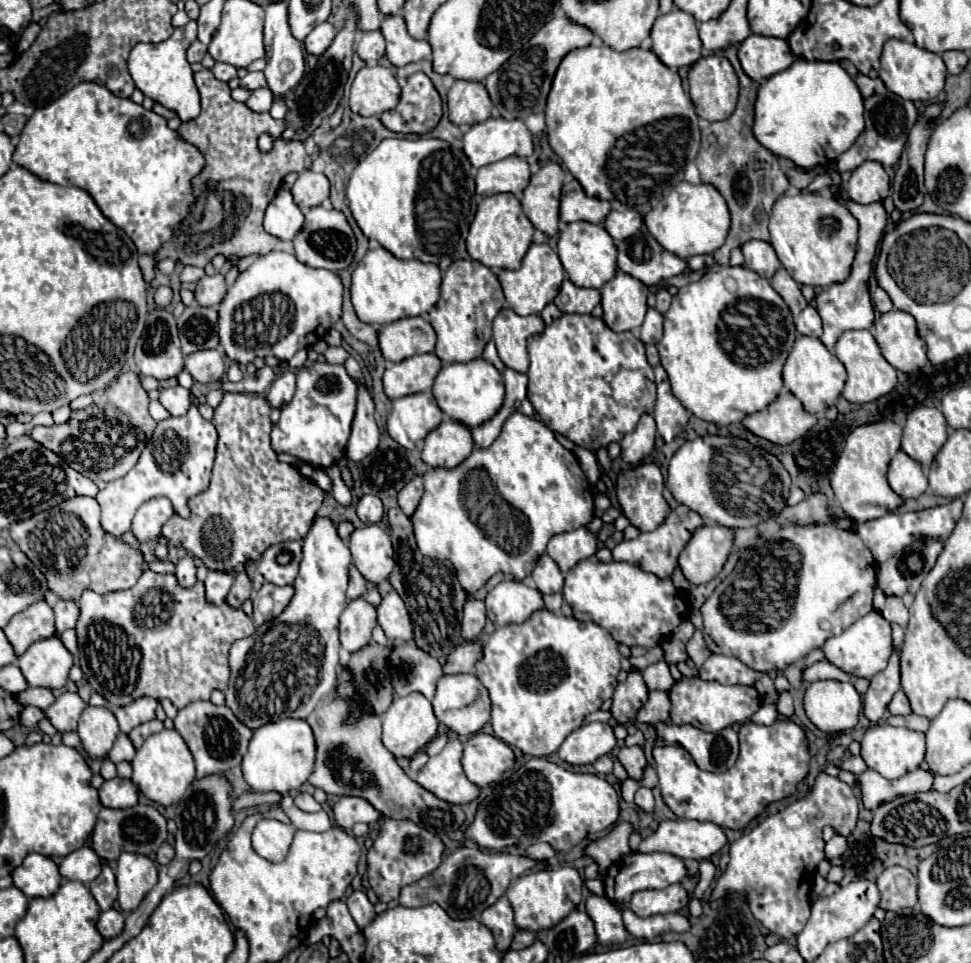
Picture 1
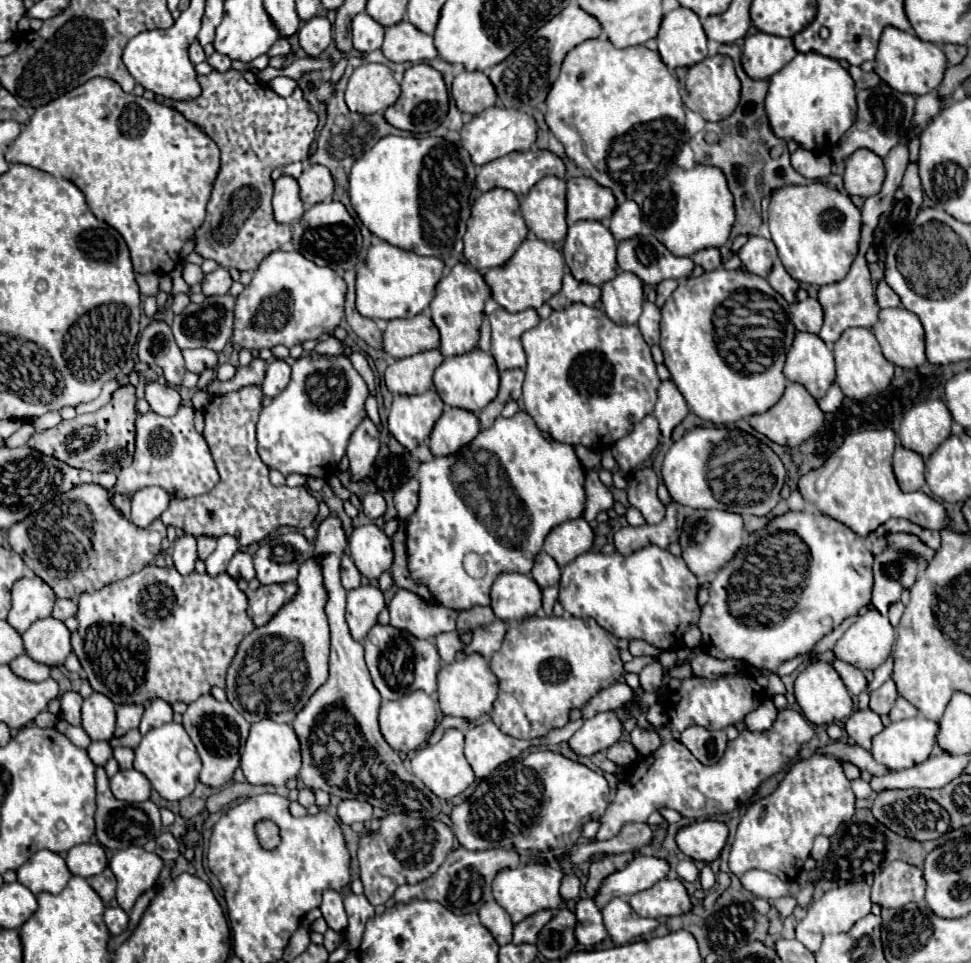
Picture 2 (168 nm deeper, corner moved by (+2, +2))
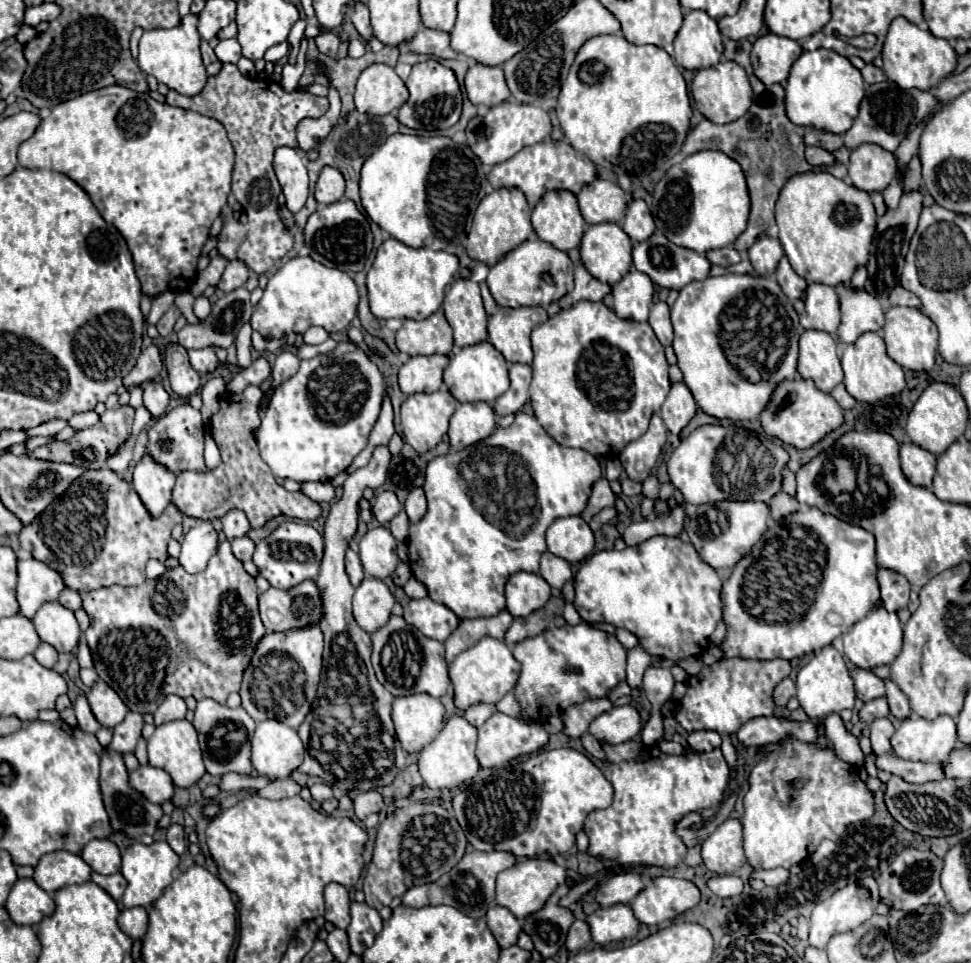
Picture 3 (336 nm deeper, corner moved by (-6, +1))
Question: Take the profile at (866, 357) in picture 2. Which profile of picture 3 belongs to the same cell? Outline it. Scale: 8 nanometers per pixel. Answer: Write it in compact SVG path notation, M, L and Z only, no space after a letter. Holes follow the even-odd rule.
M864 333L854 343L846 345L840 361L842 361L842 369L844 369L846 391L856 401L874 403L874 401L878 401L882 397L896 395L906 387L902 367L894 359L888 357L886 347L884 347L884 339L878 333Z

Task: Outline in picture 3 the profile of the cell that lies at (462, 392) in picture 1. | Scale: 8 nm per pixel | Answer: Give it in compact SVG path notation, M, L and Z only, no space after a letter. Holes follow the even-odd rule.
M488 341L462 347L458 355L454 355L444 371L444 385L460 403L486 401L494 403L508 389L508 363L500 351L496 351Z

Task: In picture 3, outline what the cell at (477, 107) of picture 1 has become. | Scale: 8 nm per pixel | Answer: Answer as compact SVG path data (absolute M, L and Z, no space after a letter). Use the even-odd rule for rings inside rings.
M476 63L468 69L464 77L464 89L474 105L492 107L510 97L502 67L488 67L482 63Z

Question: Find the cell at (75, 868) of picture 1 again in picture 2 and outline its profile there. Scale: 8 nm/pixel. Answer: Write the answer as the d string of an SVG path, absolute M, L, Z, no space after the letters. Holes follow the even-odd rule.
M86 842L86 844L78 844L68 850L66 864L72 874L82 876L82 878L90 878L90 876L100 874L108 866L108 858L106 858L106 852L100 844Z

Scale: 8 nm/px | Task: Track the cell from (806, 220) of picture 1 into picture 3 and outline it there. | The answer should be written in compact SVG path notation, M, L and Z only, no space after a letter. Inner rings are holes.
M800 173L780 191L776 223L792 269L806 281L834 287L848 283L854 271L868 261L876 213L866 191L846 185L830 173Z

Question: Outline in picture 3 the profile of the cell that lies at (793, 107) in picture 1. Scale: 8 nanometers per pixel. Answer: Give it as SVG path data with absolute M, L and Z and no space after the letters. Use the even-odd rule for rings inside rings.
M816 49L804 51L796 59L784 83L784 91L786 113L794 125L844 135L856 119L858 105L864 97L864 81L860 71L846 57L830 49Z

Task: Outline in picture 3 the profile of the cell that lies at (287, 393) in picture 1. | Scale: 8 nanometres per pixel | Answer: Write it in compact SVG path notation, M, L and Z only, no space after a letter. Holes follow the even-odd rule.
M282 351L276 359L276 363L272 365L272 383L268 387L268 397L272 397L272 393L284 383L288 381L288 377L294 377L296 375L296 369L300 365L300 359L290 353L290 351Z

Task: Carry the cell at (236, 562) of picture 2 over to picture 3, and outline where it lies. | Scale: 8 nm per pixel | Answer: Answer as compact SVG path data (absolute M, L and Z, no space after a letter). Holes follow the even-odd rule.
M240 537L232 541L232 553L236 555L238 561L250 561L252 553L254 553L254 543L248 537Z

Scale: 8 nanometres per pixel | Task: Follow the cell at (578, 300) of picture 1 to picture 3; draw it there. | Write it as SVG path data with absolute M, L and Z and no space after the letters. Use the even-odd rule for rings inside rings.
M582 265L574 271L574 283L574 291L557 302L561 309L568 309L579 301L602 301L602 297L610 293L610 285L594 279Z

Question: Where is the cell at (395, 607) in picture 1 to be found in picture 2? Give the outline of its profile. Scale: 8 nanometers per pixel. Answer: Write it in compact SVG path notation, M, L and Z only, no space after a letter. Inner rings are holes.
M398 590L388 604L390 624L400 630L412 632L416 638L432 640L442 632L450 632L456 626L458 612L426 602L422 596Z

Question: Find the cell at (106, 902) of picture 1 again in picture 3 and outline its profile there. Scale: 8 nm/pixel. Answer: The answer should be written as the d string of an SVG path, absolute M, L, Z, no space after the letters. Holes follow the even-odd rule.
M92 873L90 877L96 885L100 885L104 891L108 891L116 901L122 897L124 889L126 889L126 881L122 877L122 873L114 873L114 875L100 875L100 873Z

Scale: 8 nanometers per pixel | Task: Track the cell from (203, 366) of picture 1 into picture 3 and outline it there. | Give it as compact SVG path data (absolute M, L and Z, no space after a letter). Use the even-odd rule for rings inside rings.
M212 347L188 351L188 357L190 357L192 367L194 367L200 375L206 375L206 373L210 373L210 371L214 371L214 369L218 367L218 357L216 357L216 353L214 353Z

